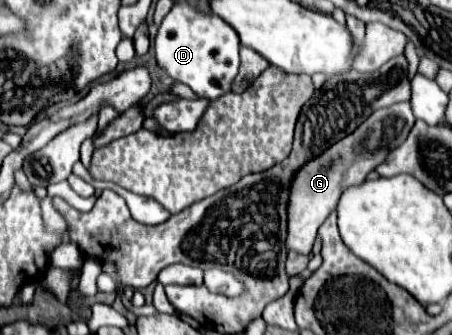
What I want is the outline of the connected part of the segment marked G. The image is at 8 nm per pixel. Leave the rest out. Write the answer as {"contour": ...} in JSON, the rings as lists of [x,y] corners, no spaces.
{"contour":[[[398,103],[386,109],[378,109],[354,133],[334,143],[330,149],[326,149],[326,153],[320,153],[318,157],[306,161],[306,165],[302,165],[298,173],[294,173],[294,181],[290,181],[292,189],[290,207],[286,207],[288,211],[286,247],[290,251],[310,255],[318,227],[336,209],[342,191],[350,185],[360,185],[368,177],[368,173],[388,157],[388,151],[396,149],[408,137],[412,125],[414,115],[410,111],[410,103]]]}

